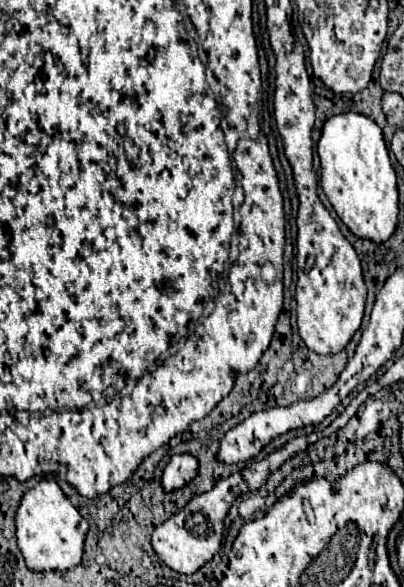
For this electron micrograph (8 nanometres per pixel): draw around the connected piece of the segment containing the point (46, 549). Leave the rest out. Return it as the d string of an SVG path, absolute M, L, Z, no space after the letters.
M42 479L32 487L18 507L16 535L18 547L26 559L26 565L34 571L68 571L82 561L84 539L88 533L88 521L64 495L54 479Z

